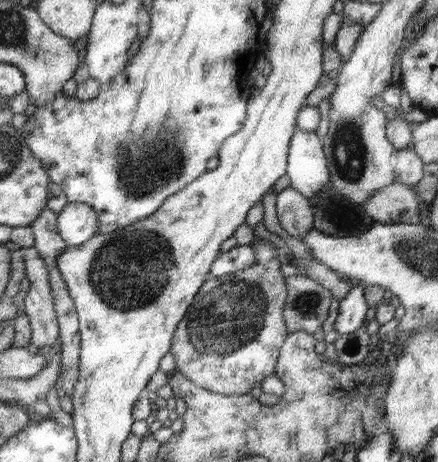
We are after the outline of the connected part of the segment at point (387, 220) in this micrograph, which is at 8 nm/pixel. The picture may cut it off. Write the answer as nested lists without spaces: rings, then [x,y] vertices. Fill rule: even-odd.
[[[395,180],[374,191],[362,206],[373,221],[381,224],[420,224],[420,203],[412,187]]]

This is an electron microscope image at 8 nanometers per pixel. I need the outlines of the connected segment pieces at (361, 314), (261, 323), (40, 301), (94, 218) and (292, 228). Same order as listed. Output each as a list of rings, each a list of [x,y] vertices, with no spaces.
[[[354,286],[339,302],[339,314],[334,323],[337,336],[354,332],[362,327],[369,306],[365,298],[365,286]]]
[[[255,236],[255,242],[250,246],[256,256],[255,264],[220,277],[217,282],[206,281],[187,315],[180,320],[175,336],[172,336],[171,354],[176,358],[175,371],[192,379],[200,387],[221,395],[250,393],[256,382],[274,375],[280,348],[290,334],[284,316],[287,287],[285,277],[281,274],[282,261],[279,260],[279,254],[275,252],[275,248],[271,248],[270,242],[258,236]]]
[[[24,249],[25,273],[30,279],[30,290],[23,299],[24,312],[28,315],[32,330],[32,349],[53,345],[59,339],[59,324],[53,309],[53,297],[48,270],[38,250]]]
[[[68,202],[57,216],[57,230],[68,247],[90,241],[99,231],[99,214],[89,204]]]
[[[291,186],[277,194],[276,211],[280,225],[295,243],[302,241],[313,228],[313,208],[308,199]]]

